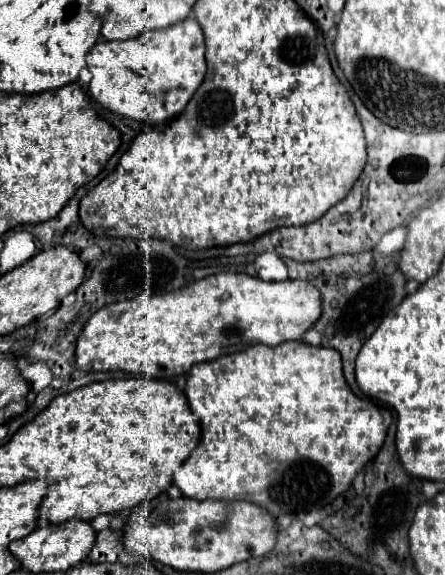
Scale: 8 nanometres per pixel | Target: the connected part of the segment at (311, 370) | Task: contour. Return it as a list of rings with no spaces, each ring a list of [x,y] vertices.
[[[287,341],[277,347],[253,345],[217,361],[193,365],[185,383],[185,397],[201,421],[201,439],[173,475],[173,485],[191,499],[249,501],[267,509],[275,519],[285,513],[297,515],[331,505],[351,487],[363,465],[379,453],[393,421],[387,407],[359,399],[347,387],[341,355],[335,349],[313,347],[301,341]]]

